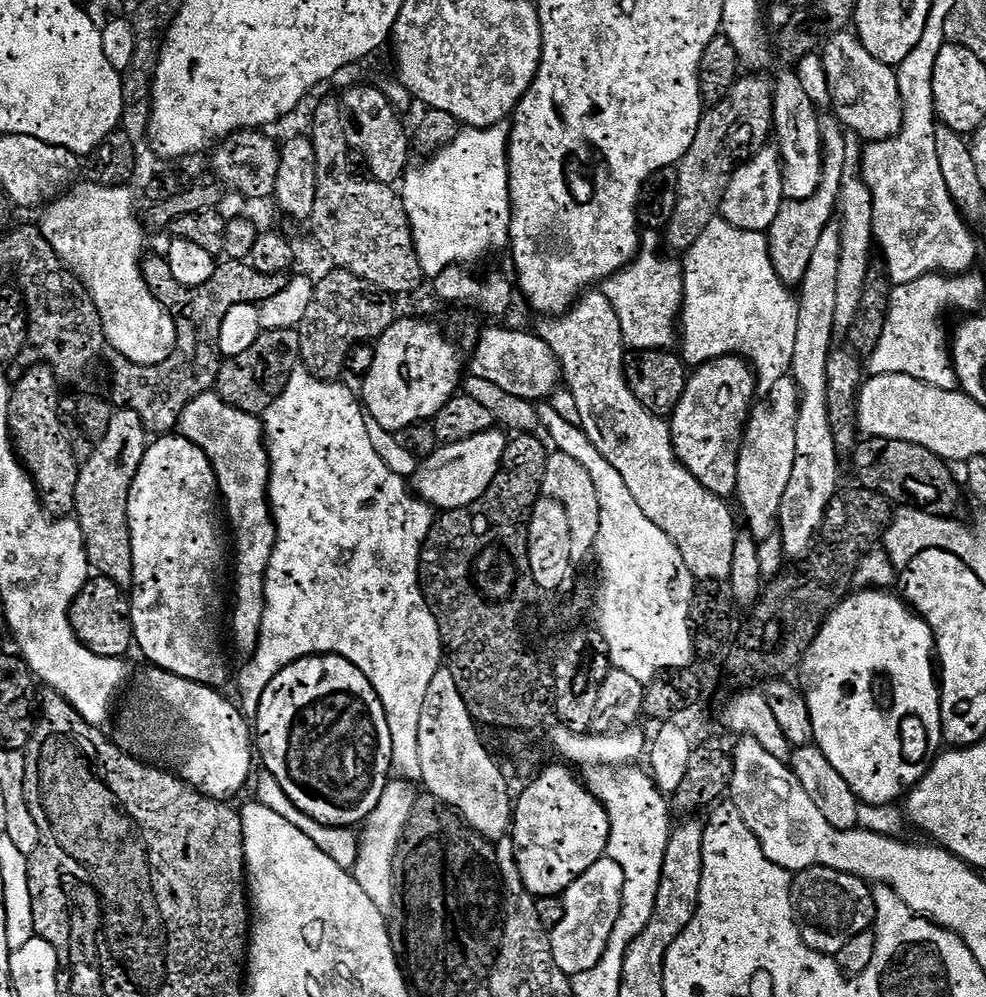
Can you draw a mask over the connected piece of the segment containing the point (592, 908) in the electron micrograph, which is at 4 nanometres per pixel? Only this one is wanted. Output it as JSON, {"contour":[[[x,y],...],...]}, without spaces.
{"contour":[[[610,859],[599,860],[590,866],[563,894],[562,922],[550,930],[554,963],[569,978],[592,970],[602,958],[611,931],[622,910],[623,868]]]}

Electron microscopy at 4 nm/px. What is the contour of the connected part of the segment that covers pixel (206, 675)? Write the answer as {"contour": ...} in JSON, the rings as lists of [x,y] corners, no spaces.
{"contour":[[[164,434],[149,443],[134,486],[130,486],[128,499],[130,542],[134,554],[130,603],[135,647],[138,652],[140,648],[151,667],[209,686],[224,686],[220,684],[228,680],[228,660],[224,657],[224,644],[216,625],[220,615],[226,612],[226,600],[224,604],[220,597],[224,588],[226,532],[221,517],[220,520],[216,517],[217,500],[216,475],[210,458],[194,442],[179,434]]]}

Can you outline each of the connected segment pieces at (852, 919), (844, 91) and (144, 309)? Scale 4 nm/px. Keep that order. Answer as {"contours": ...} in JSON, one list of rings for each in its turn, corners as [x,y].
{"contours":[[[[807,868],[795,873],[790,902],[792,917],[806,946],[833,958],[850,938],[854,938],[854,934],[862,934],[873,927],[878,903],[865,881],[829,868]]],[[[851,31],[830,34],[823,43],[820,55],[828,78],[834,114],[847,131],[861,141],[888,140],[901,130],[904,108],[895,69],[879,62]]],[[[91,182],[77,183],[71,190],[65,191],[60,199],[53,200],[43,209],[44,217],[39,218],[38,225],[46,242],[50,242],[56,251],[59,263],[72,272],[76,271],[77,278],[88,287],[87,295],[95,304],[110,346],[135,364],[161,364],[172,357],[172,351],[176,348],[176,323],[160,304],[159,295],[150,291],[144,280],[145,225],[136,221],[136,200],[130,189],[128,186],[115,188]]]]}

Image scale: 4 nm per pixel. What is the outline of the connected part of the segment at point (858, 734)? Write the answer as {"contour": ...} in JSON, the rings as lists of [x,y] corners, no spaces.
{"contour":[[[856,590],[845,596],[826,618],[802,661],[802,688],[813,724],[811,739],[865,805],[895,805],[900,795],[901,799],[926,775],[944,744],[932,631],[899,595],[892,595],[896,594],[888,590]]]}

